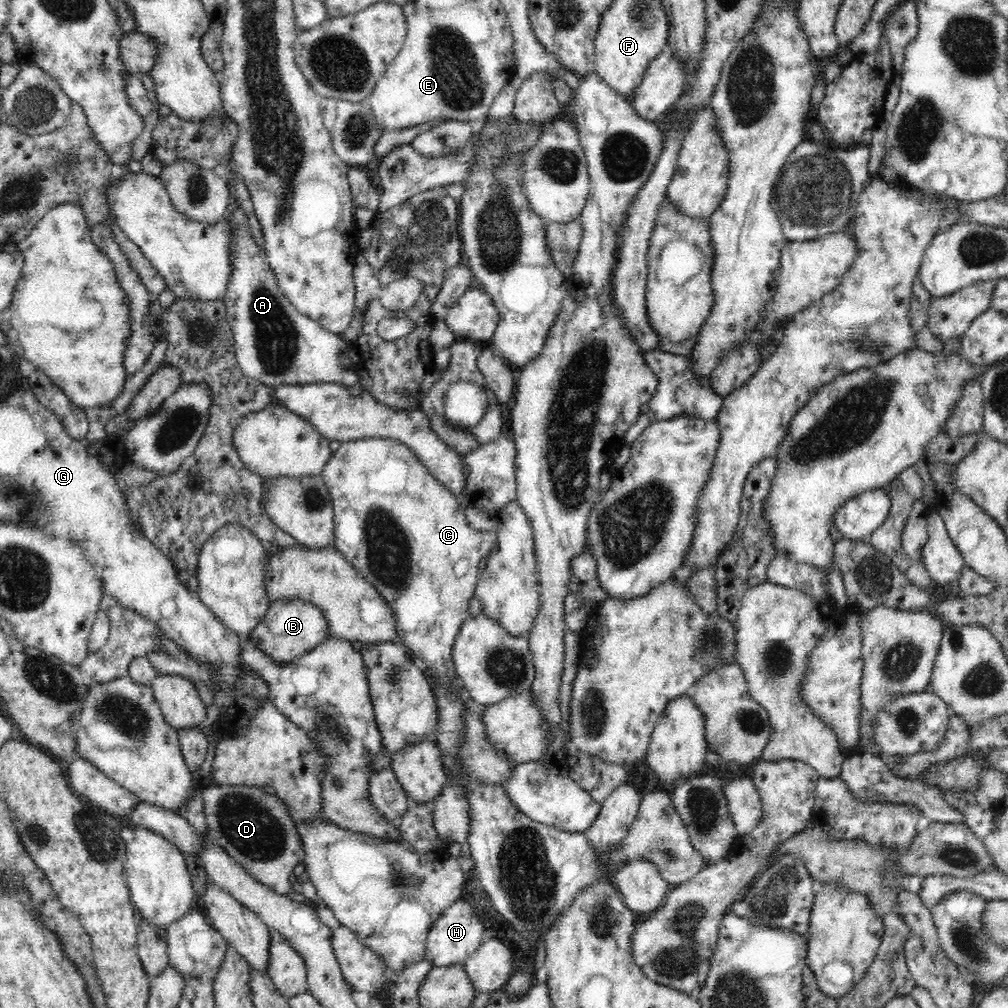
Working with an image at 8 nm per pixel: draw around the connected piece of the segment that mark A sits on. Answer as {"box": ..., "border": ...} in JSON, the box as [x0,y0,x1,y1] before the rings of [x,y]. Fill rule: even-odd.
{"box":[223,200,358,387],"border":[[[231,200],[225,218],[231,228],[231,267],[223,303],[226,318],[233,330],[235,355],[242,372],[249,380],[258,380],[270,387],[336,383],[358,386],[354,370],[355,344],[341,334],[328,332],[316,321],[300,314],[288,300],[276,280],[273,268],[262,254],[248,226],[249,219],[240,205]]]}

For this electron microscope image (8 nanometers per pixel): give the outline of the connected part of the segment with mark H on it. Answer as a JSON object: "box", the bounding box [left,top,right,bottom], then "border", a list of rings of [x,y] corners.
{"box":[425,899,486,967],"border":[[[460,899],[456,900],[453,906],[450,906],[442,914],[442,917],[435,922],[432,930],[429,931],[425,945],[426,961],[433,963],[434,967],[464,964],[469,956],[474,954],[482,944],[486,929],[483,921],[473,912],[469,903]]]}

